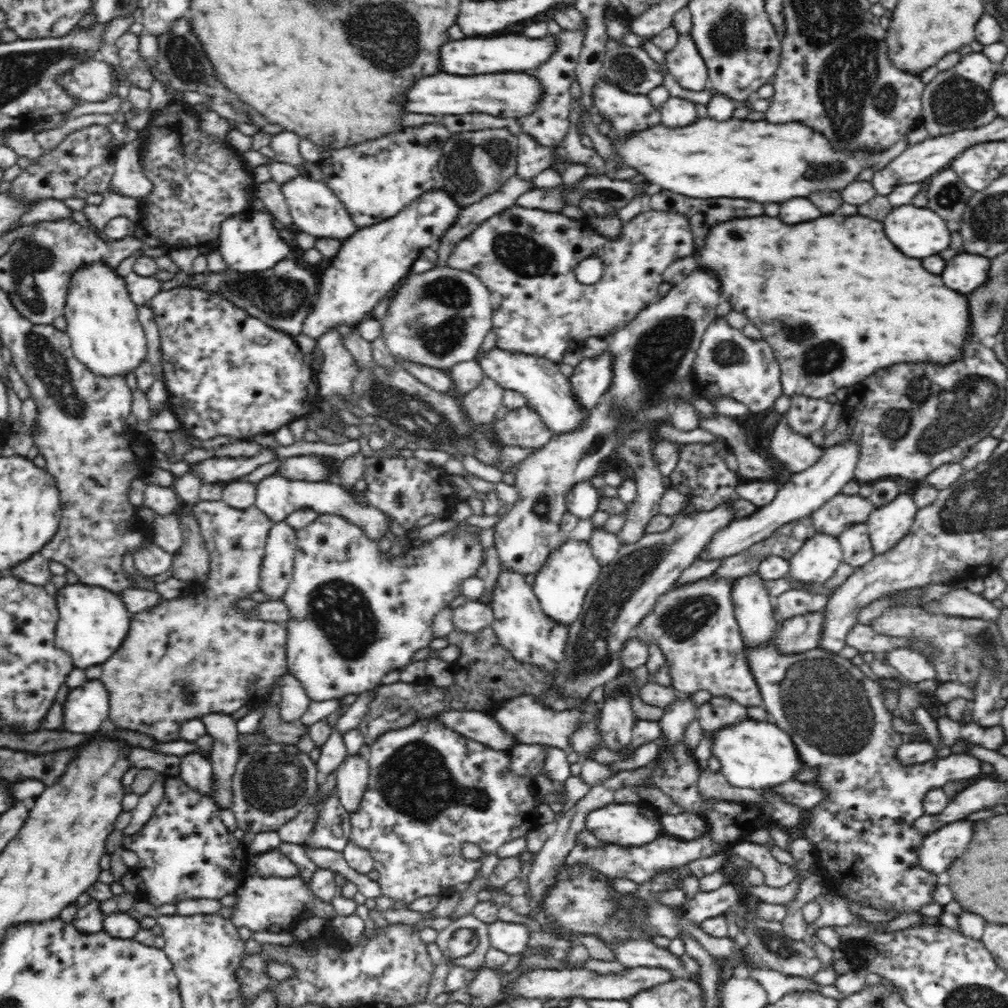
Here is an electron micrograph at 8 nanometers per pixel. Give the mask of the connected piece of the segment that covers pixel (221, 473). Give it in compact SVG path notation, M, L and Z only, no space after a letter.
M261 446L258 453L252 457L210 457L194 466L190 471L196 471L204 483L230 483L243 480L250 472L256 470L262 464L274 462L280 458L274 453L274 449Z

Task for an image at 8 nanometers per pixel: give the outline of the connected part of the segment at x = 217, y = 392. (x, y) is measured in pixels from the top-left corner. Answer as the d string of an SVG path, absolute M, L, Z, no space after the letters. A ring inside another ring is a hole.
M180 287L173 290L164 290L156 294L147 304L152 309L154 320L158 325L160 352L163 354L161 361L163 364L163 381L166 384L168 398L172 401L172 411L178 418L180 426L184 430L188 430L192 436L200 438L200 440L210 440L214 436L246 439L254 436L254 434L271 434L282 426L287 426L293 420L306 417L313 410L318 409L321 394L319 393L317 375L298 350L298 345L296 345L293 336L276 330L264 321L254 318L251 314L248 314L248 311L236 306L232 301L202 289Z

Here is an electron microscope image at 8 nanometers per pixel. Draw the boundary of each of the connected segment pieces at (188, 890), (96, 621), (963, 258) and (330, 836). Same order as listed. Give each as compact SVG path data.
M180 776L178 777L166 777L164 782L164 796L158 807L153 812L151 819L145 823L145 825L135 834L126 835L123 839L123 844L121 845L123 849L131 850L138 855L139 861L136 865L136 871L140 875L140 878L144 881L144 892L148 901L150 901L155 908L162 906L162 904L178 904L178 902L184 902L188 898L206 898L206 899L220 899L228 894L233 894L236 892L236 888L246 880L247 876L247 863L250 856L250 851L244 846L242 840L236 839L230 829L226 827L221 819L221 810L216 804L216 801L212 797L200 794L197 790L190 788L186 781L182 780Z
M78 582L58 590L56 602L60 610L56 626L56 646L72 656L76 668L84 670L88 666L106 662L128 635L132 614L119 593L98 585Z
M958 254L946 264L942 280L948 288L968 294L977 290L978 286L983 286L982 282L986 282L986 270L990 270L988 258L976 254Z
M336 792L328 794L319 804L320 812L310 832L310 840L304 847L326 847L343 852L346 844L351 840L350 813L342 806Z

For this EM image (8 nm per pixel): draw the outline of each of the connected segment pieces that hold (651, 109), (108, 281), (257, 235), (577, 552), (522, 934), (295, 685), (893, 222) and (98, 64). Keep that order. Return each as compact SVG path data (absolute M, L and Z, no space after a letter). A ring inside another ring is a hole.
M606 79L593 89L593 105L603 120L612 124L620 139L661 123L658 108L646 94L627 93Z
M106 263L84 264L70 276L70 289L64 306L67 321L66 331L71 340L74 356L98 376L126 376L130 370L136 370L146 358L146 336L138 321L137 304L130 299L125 280L115 273Z
M252 208L226 218L220 226L215 248L223 256L227 268L236 272L260 274L274 268L281 259L290 256L290 246L286 243L273 225L274 216L269 210L254 211Z
M570 540L550 554L542 569L536 573L533 588L542 612L560 626L570 626L582 612L586 594L599 578L602 566L594 559L589 542Z
M496 920L488 925L488 941L490 946L506 952L508 955L521 954L532 944L528 928L521 923Z
M292 674L283 675L279 685L282 695L279 703L280 716L286 722L298 721L312 702L311 698L302 683Z
M912 203L892 210L884 220L884 230L886 230L886 236L892 240L892 244L910 258L926 258L950 246L950 232L938 213L928 208L916 208Z
M99 57L76 63L74 70L58 76L58 85L81 102L106 100L113 94L114 84L110 66Z

